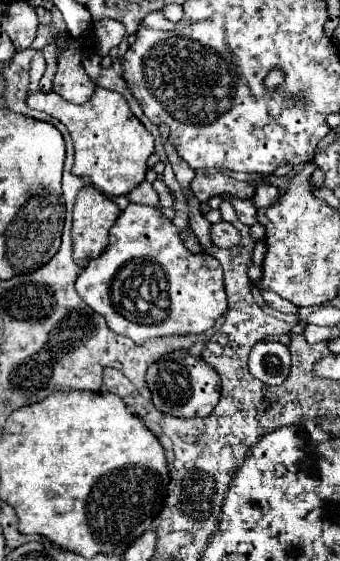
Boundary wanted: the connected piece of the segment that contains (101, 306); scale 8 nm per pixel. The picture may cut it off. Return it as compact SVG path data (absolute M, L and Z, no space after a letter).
M130 203L116 223L110 229L110 245L108 249L88 263L88 267L76 279L76 291L86 305L90 305L96 313L100 313L108 327L124 337L130 337L134 343L142 345L148 339L168 337L168 335L190 335L190 333L204 333L212 329L216 319L226 313L226 291L224 291L224 277L218 259L204 253L190 253L182 239L178 227L168 221L158 209L148 205L134 205Z

